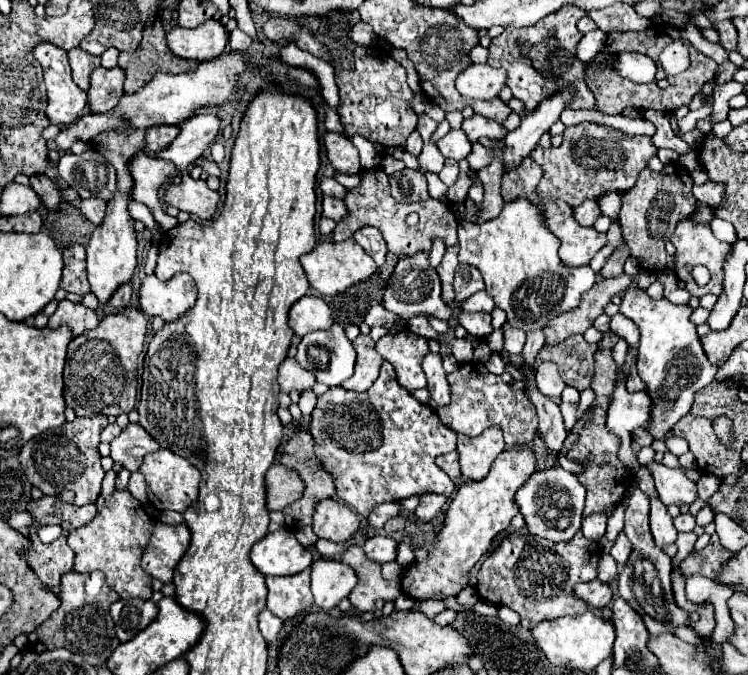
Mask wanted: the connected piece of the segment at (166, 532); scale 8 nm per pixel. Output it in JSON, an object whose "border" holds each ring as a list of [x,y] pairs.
{"border":[[[156,523],[150,541],[142,553],[142,569],[162,583],[172,583],[172,571],[186,553],[188,545],[190,531],[184,523]]]}

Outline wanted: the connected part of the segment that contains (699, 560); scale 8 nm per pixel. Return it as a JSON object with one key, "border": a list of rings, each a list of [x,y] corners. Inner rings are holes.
{"border":[[[714,533],[710,543],[696,555],[688,555],[682,561],[682,573],[684,577],[692,573],[700,573],[704,577],[718,577],[718,569],[722,569],[722,561],[728,561],[732,553],[724,549],[718,541],[718,535]]]}

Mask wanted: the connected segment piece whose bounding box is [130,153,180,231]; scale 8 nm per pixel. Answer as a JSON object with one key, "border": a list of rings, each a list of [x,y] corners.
{"border":[[[138,153],[130,161],[130,173],[134,177],[134,201],[146,205],[158,223],[168,231],[172,229],[178,221],[174,217],[168,217],[161,207],[158,197],[158,189],[174,175],[180,175],[180,171],[170,163],[154,155]]]}

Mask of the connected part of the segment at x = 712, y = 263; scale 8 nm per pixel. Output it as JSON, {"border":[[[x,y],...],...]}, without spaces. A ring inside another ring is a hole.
{"border":[[[684,219],[678,223],[674,235],[670,237],[670,241],[674,243],[676,247],[676,253],[674,253],[674,273],[680,281],[686,283],[686,289],[692,297],[702,297],[706,293],[714,293],[718,295],[722,291],[722,257],[726,257],[726,253],[730,253],[730,245],[724,243],[724,241],[718,241],[712,231],[710,231],[710,225],[702,225],[702,223],[692,223],[690,219]],[[696,265],[704,265],[708,271],[710,271],[710,281],[704,285],[704,287],[698,287],[692,279],[692,267]]]}

